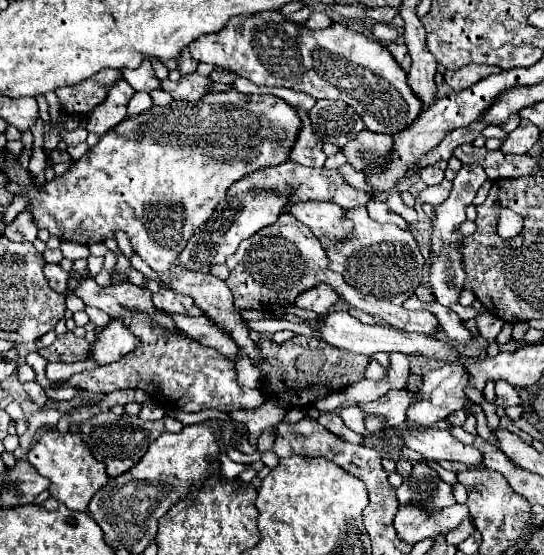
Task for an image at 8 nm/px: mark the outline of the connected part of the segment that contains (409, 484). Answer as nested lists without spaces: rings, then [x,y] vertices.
[[[425,462],[413,466],[411,474],[403,478],[403,484],[397,488],[397,500],[401,506],[415,504],[427,512],[439,512],[455,502],[451,486],[439,478]]]

